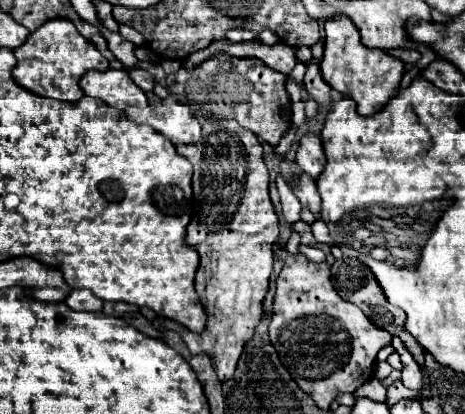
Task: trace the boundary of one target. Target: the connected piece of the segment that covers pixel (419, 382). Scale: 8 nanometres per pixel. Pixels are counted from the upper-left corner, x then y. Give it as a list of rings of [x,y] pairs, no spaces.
[[[393,337],[391,345],[393,349],[399,353],[401,363],[403,363],[403,371],[401,371],[401,375],[403,375],[403,385],[409,387],[409,389],[419,391],[419,389],[423,387],[423,379],[421,379],[421,369],[419,369],[419,365],[415,363],[413,355],[407,351],[407,347],[403,345],[403,341],[401,341],[399,337]]]

